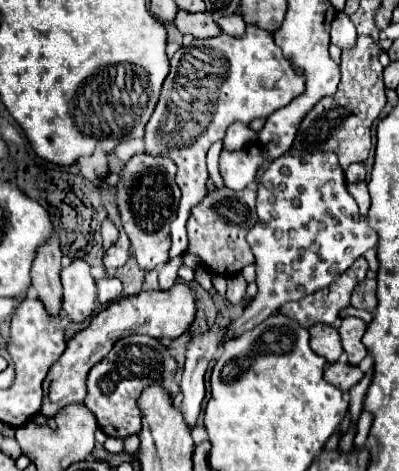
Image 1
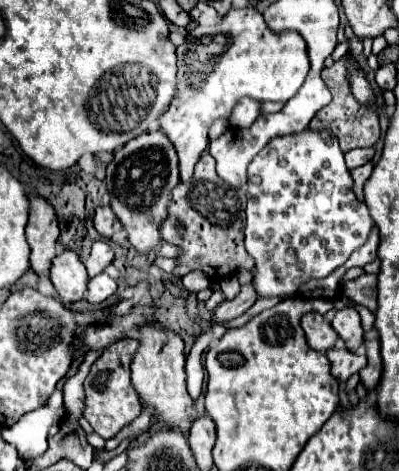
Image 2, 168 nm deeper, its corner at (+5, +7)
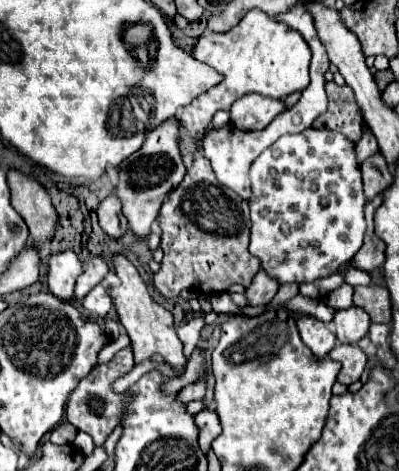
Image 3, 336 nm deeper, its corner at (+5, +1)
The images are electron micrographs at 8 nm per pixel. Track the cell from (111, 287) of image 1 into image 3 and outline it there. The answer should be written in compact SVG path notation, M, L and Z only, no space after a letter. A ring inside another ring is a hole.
M98 283L84 299L82 299L82 307L90 313L94 313L96 317L106 317L108 311L112 309L112 299L108 295L108 289L104 283Z

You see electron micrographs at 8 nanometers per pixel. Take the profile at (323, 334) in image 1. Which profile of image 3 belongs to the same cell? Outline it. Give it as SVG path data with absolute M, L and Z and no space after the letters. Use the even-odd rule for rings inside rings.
M302 315L296 321L296 325L298 325L298 331L300 331L302 341L310 347L310 351L316 357L326 357L328 351L334 349L336 335L320 319L310 317L310 315Z

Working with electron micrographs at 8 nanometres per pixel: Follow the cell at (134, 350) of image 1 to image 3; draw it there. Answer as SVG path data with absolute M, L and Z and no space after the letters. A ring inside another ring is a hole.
M124 347L120 349L112 361L96 365L90 375L86 379L82 379L78 383L78 387L72 391L68 405L66 405L66 417L68 421L78 429L88 433L94 439L94 445L102 445L106 441L106 437L114 431L114 427L120 423L120 415L126 403L126 395L116 395L112 391L112 381L122 377L124 373L128 373L134 367L134 355L132 355L132 347Z

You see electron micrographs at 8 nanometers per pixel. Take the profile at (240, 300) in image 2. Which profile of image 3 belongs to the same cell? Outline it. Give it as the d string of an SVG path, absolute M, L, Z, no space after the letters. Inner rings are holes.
M258 271L258 275L254 277L252 285L246 289L246 299L252 307L256 305L264 305L270 303L274 299L274 295L278 293L278 281L270 279L270 275L266 275L266 271Z

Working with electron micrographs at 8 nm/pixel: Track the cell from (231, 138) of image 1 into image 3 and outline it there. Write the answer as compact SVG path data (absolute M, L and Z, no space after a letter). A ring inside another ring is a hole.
M244 95L232 105L230 117L238 129L256 131L256 129L268 127L284 111L286 111L286 103L282 99L266 99L262 95Z

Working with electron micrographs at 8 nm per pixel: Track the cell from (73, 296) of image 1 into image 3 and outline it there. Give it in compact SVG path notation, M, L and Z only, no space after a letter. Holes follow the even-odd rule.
M74 251L54 253L50 257L50 271L48 271L48 289L58 299L70 301L74 295L76 277L82 273L82 263Z

